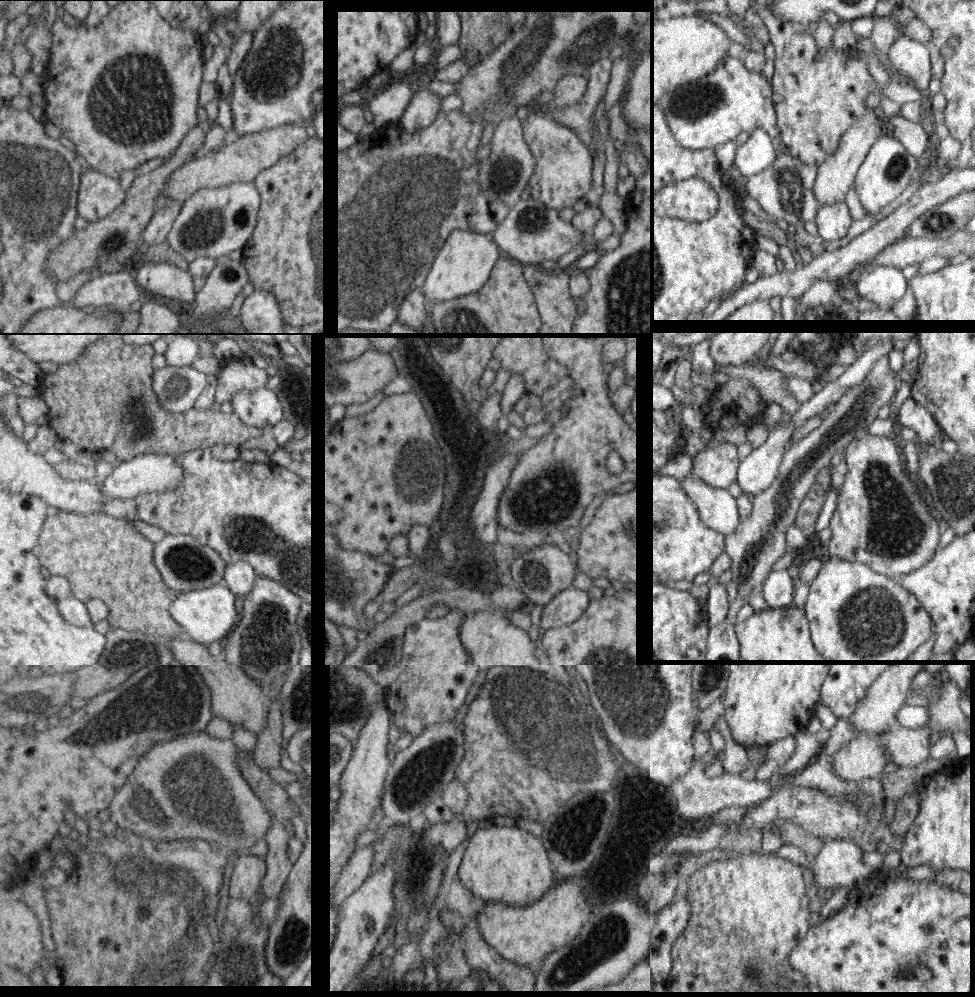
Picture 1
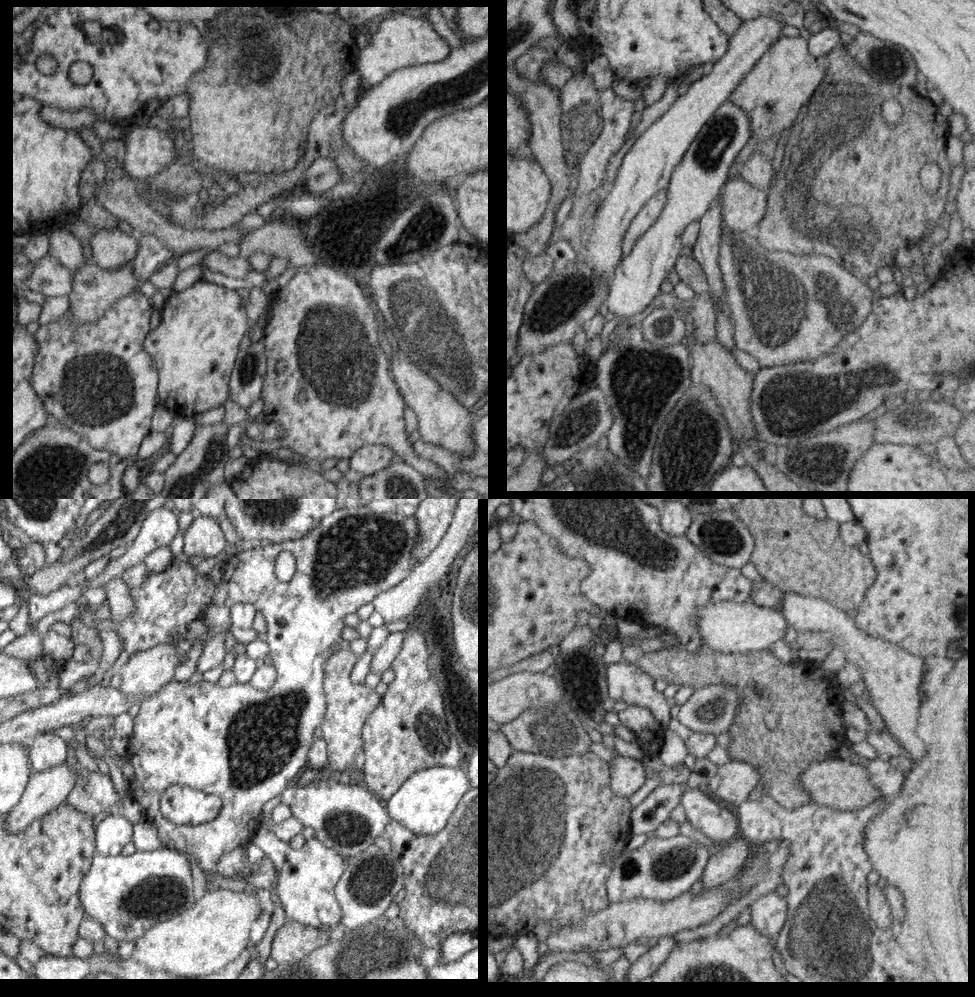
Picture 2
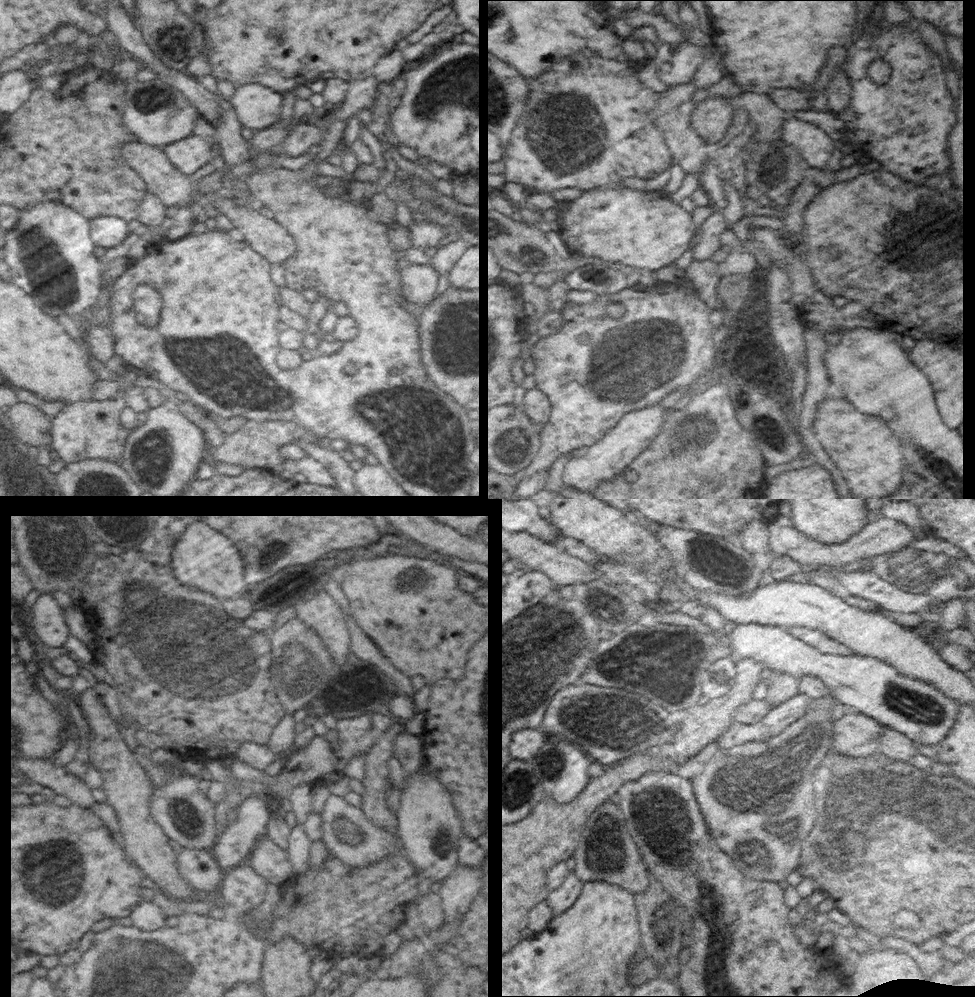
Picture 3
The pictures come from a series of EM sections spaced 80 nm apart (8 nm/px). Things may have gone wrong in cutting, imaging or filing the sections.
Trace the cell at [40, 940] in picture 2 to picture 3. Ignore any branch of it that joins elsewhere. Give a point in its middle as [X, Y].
[65, 148]

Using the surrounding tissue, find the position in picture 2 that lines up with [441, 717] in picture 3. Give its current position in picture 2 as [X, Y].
[616, 595]

